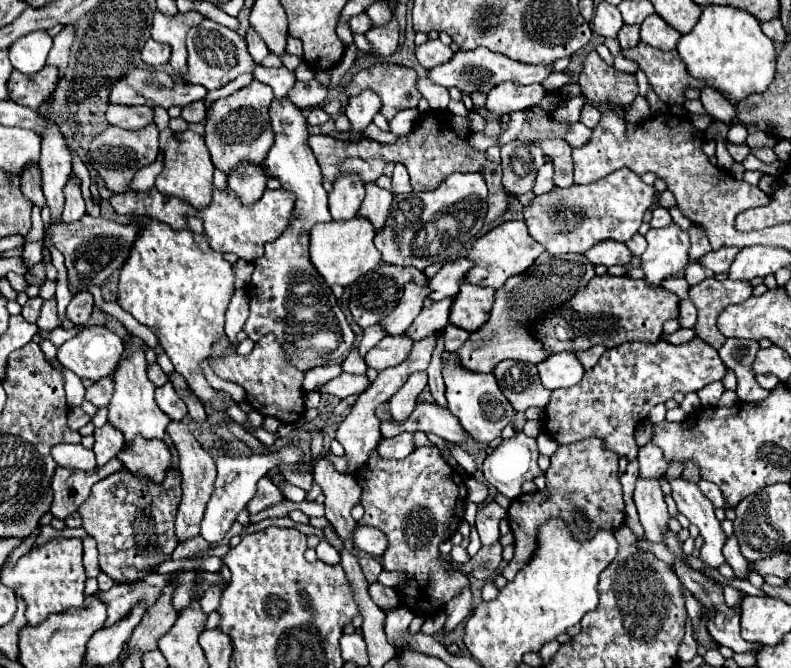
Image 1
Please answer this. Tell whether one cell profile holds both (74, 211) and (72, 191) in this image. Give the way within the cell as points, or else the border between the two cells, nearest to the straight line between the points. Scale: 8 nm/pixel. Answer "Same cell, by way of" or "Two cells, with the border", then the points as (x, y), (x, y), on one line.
Same cell, by way of (71, 201)

